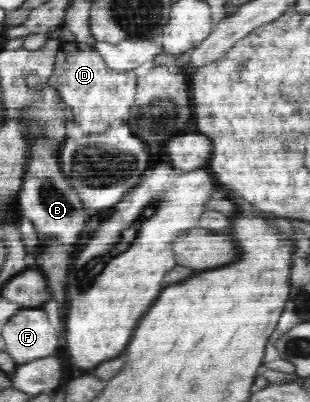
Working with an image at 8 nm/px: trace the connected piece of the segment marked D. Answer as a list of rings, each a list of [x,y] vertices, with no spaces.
[[[67,43],[57,52],[55,69],[48,85],[56,89],[66,103],[70,118],[85,132],[103,133],[111,123],[123,123],[130,117],[135,103],[138,78],[134,69],[115,71],[107,67],[102,55],[93,49],[75,49],[75,43]]]

